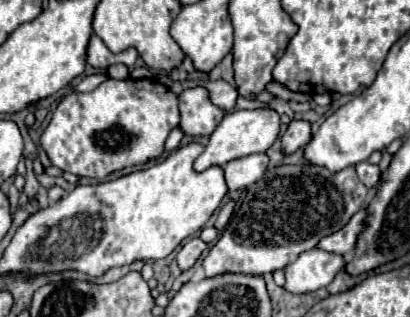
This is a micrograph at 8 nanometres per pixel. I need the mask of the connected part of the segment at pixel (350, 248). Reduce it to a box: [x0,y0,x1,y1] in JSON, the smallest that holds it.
[318,211,366,261]

